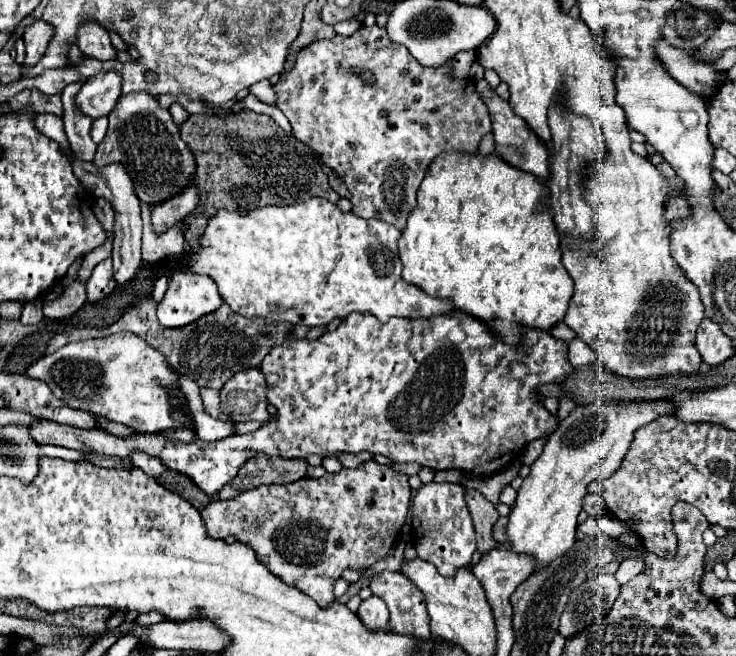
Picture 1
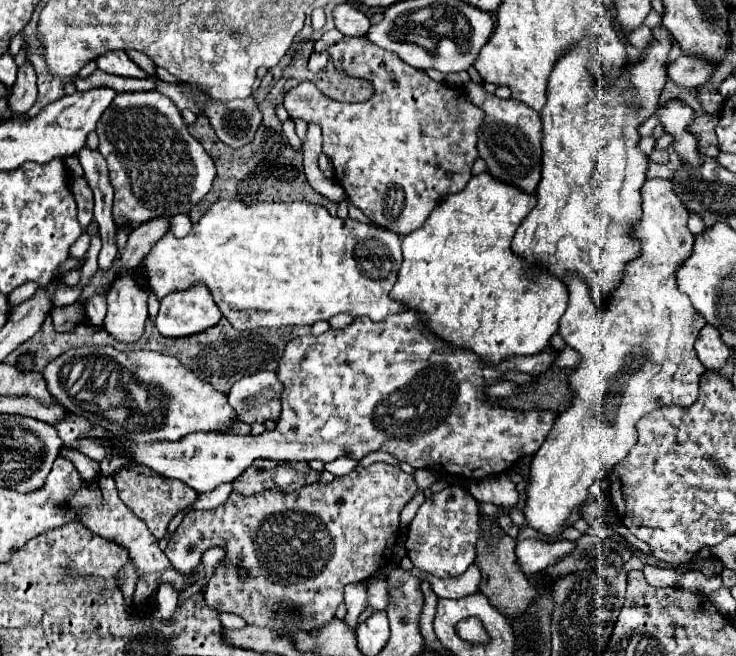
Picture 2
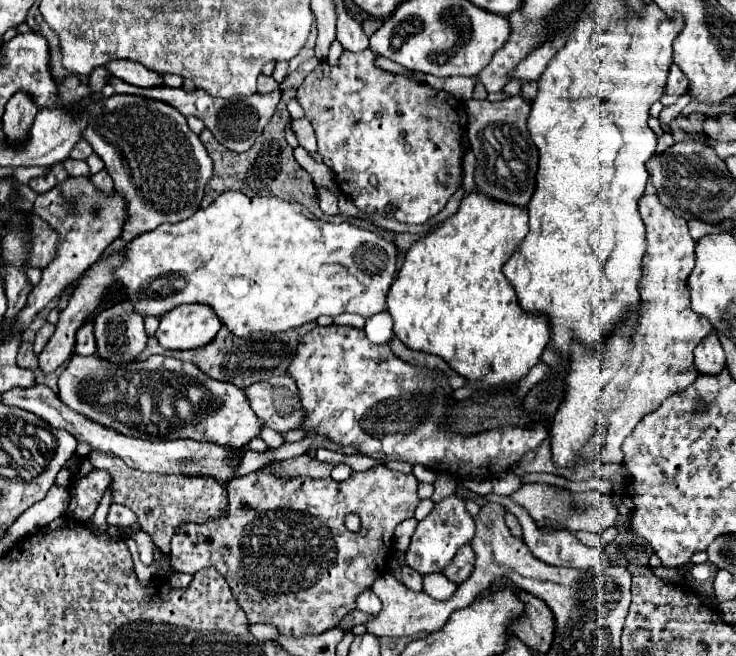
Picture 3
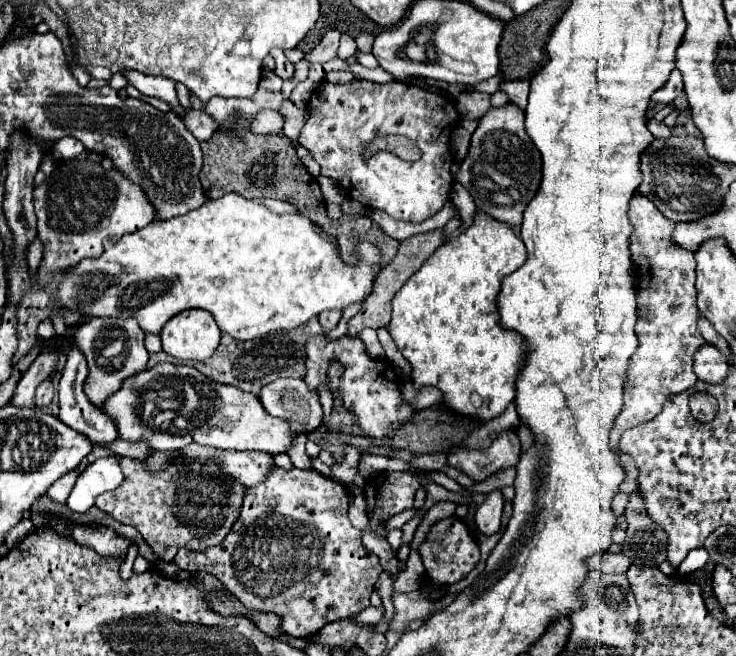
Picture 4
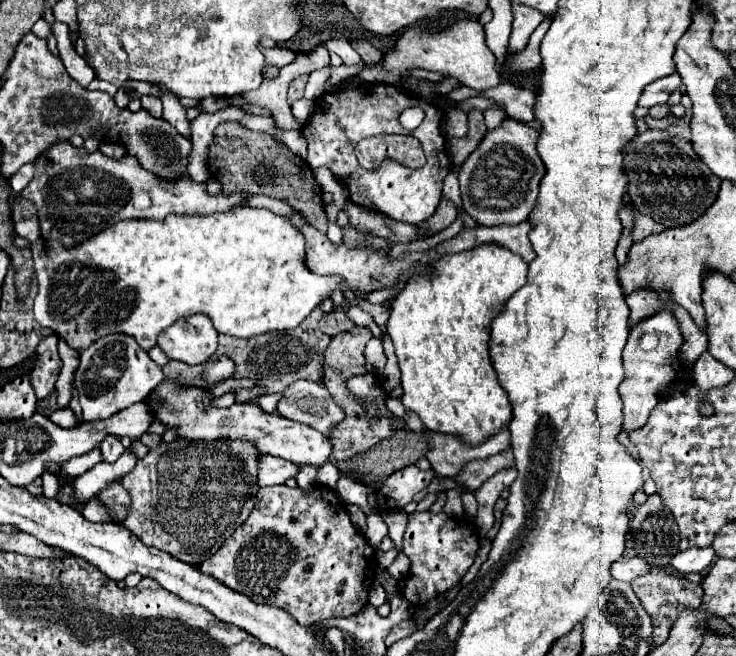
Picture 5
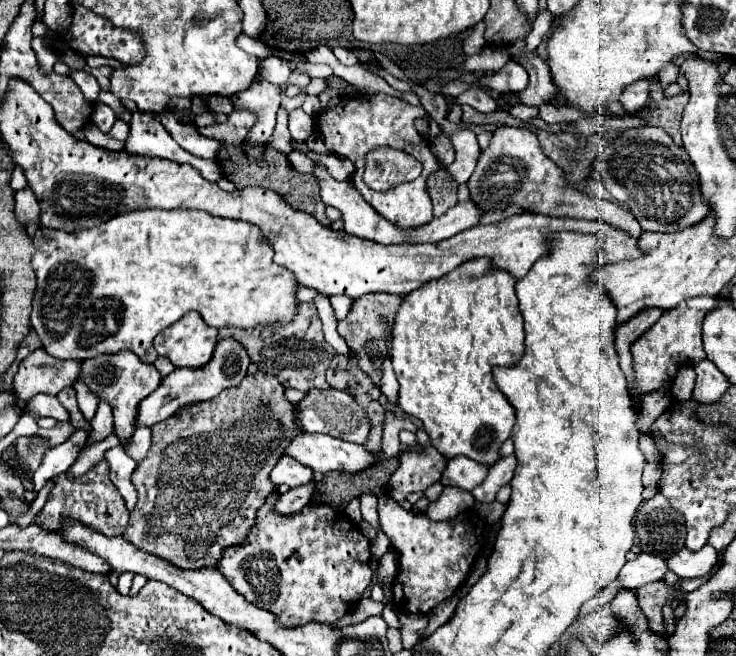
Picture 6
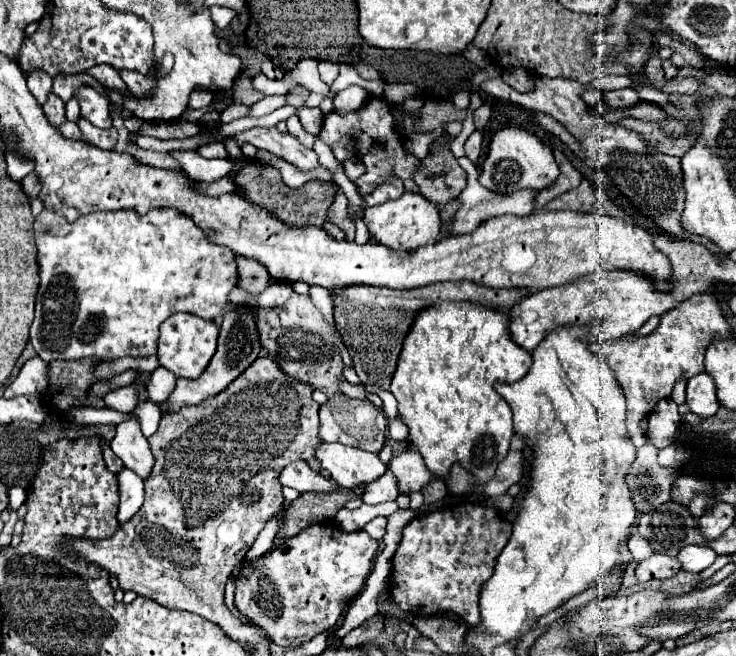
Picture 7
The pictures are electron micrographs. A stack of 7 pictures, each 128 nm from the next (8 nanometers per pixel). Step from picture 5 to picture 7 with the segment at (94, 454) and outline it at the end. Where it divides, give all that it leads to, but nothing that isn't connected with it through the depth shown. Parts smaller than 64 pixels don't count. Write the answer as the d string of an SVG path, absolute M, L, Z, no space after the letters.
M124 386L124 388L118 388L110 394L104 396L108 408L112 410L118 410L118 412L132 412L132 408L136 408L136 386Z

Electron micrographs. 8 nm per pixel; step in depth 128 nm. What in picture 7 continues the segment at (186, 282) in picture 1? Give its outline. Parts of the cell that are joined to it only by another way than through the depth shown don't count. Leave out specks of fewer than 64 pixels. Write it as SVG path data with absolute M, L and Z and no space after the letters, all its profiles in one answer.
M184 312L174 314L160 326L158 360L176 378L198 378L206 370L216 352L216 338L218 338L218 326L214 324L214 320L204 320Z

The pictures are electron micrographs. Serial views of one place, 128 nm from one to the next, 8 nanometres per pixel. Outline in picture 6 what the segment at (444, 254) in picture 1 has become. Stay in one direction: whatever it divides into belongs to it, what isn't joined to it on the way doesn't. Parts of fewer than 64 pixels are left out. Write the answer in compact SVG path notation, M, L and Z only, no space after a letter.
M476 258L470 260L462 266L458 266L454 272L450 272L448 276L436 280L436 282L428 282L424 286L420 286L418 290L410 292L408 296L404 296L404 304L400 306L398 314L396 314L396 322L394 322L394 340L392 340L392 366L400 384L398 390L398 404L402 406L402 410L414 418L418 418L422 422L422 428L426 430L430 444L444 456L444 458L456 458L460 454L466 454L470 460L484 464L484 466L492 466L498 458L500 458L500 446L506 438L510 438L512 426L514 426L514 408L510 406L510 402L504 398L504 394L496 388L494 378L492 378L492 368L494 366L516 366L524 354L524 320L518 312L518 298L514 294L514 286L516 280L502 270L494 270L486 258Z

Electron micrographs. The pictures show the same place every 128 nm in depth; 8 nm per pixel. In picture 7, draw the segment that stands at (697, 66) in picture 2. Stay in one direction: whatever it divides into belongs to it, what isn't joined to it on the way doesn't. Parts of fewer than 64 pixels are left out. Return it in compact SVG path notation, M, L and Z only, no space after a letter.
M622 88L622 90L602 92L602 100L610 108L630 108L630 106L638 104L638 94L634 88Z

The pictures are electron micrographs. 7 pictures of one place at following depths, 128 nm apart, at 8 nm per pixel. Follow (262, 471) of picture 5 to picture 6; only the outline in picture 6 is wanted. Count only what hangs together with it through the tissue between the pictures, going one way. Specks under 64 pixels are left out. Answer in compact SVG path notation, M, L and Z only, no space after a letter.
M284 456L284 458L276 464L276 468L272 470L272 476L270 476L270 478L272 478L272 482L274 482L276 486L288 484L290 488L294 488L294 486L302 486L302 484L312 482L314 474L312 474L312 470L310 470L308 466L292 460L290 456Z

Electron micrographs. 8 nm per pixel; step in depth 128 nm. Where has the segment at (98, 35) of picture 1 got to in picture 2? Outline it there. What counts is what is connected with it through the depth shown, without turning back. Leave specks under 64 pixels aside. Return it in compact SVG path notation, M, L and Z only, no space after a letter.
M116 50L116 52L106 52L104 56L100 56L96 60L98 68L108 72L108 74L116 74L116 76L130 76L130 78L146 78L148 74L136 66L128 56L126 52L122 50Z

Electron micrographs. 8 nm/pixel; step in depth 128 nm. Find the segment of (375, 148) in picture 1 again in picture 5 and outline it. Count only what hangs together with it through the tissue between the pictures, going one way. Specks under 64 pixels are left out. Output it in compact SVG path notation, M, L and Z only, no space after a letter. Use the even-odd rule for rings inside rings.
M360 84L356 88L344 88L338 92L322 94L316 100L316 112L312 114L310 122L302 130L302 136L308 142L306 162L312 168L318 166L330 168L334 176L346 186L352 202L408 224L420 224L436 212L436 206L440 202L440 192L442 192L442 180L448 174L450 164L440 154L442 150L446 150L444 148L446 138L442 132L442 112L434 104L422 98L412 98L394 86ZM410 106L418 106L426 114L424 122L416 130L406 130L398 122L398 116ZM378 134L414 136L422 144L422 150L426 150L428 164L420 170L410 170L394 162L384 162L380 170L366 172L356 160L354 146L356 142Z

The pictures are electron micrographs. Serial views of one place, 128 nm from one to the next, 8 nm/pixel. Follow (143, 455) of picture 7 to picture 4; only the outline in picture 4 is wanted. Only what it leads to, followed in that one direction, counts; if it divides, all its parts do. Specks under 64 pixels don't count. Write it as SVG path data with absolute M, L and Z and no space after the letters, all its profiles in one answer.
M92 318L86 324L82 324L74 334L74 344L80 348L88 362L88 376L84 380L84 394L88 400L102 410L104 400L112 396L112 392L118 392L120 384L124 380L144 372L148 364L148 350L144 348L144 332L138 326L136 320L118 320L118 318Z

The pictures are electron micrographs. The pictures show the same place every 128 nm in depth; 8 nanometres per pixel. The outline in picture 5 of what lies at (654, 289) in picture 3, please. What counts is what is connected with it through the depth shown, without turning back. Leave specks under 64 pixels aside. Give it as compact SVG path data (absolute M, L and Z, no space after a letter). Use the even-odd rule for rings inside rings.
M632 210L632 212L634 212L634 218L636 218L634 240L642 240L642 238L646 238L646 236L650 236L650 234L658 234L658 232L664 230L664 226L658 224L658 222L654 222L650 216L644 216L644 214L636 212L636 210ZM658 312L630 330L628 344L624 348L624 370L626 382L622 382L622 400L624 400L624 432L638 430L646 424L652 408L658 404L658 388L674 386L680 382L680 376L688 372L678 360L678 350L684 338L678 328L678 320L670 312Z

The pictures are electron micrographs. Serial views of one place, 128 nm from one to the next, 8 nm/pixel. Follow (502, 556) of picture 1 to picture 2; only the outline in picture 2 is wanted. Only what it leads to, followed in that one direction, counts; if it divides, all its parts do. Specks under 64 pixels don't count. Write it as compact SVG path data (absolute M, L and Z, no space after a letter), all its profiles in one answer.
M522 540L516 544L516 564L522 568L524 574L542 572L544 568L560 562L560 558L568 556L576 542L572 540L556 540L552 544L542 540Z

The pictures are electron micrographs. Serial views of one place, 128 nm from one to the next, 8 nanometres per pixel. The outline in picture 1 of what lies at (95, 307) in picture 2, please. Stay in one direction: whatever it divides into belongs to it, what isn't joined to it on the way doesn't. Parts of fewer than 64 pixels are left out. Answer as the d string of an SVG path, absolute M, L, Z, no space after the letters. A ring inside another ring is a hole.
M74 82L74 84L68 84L64 90L62 90L62 106L64 106L64 114L62 114L62 120L64 120L64 130L66 130L66 136L72 144L72 150L74 154L80 158L80 160L86 160L86 162L92 162L94 160L94 154L96 154L96 144L92 142L90 138L90 126L92 126L92 118L84 116L82 112L78 112L74 108L74 96L78 94L82 84ZM106 258L102 260L92 276L88 278L86 282L86 298L90 304L98 304L98 302L104 302L116 288L116 282L112 278L112 260Z

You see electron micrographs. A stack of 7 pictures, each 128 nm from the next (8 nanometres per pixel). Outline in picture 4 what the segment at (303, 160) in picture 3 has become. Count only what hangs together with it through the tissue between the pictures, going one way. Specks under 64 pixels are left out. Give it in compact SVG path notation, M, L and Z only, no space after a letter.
M320 176L318 178L318 184L320 184L320 188L322 188L322 194L324 194L324 198L326 198L326 202L342 202L346 196L340 192L340 188L338 188L338 184L332 180L332 178L324 178L324 176Z

